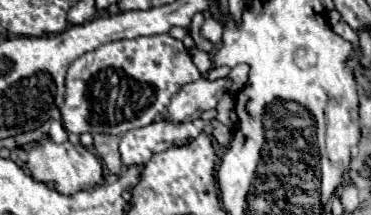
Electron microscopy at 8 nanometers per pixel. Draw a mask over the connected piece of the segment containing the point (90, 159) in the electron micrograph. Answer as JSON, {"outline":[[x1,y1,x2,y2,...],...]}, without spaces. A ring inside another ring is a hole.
{"outline":[[45,140,43,146,29,152,27,168,35,180,47,184,47,188,57,190,59,194,65,194,65,196,71,196,79,190,91,190,91,188,99,186,101,178,103,178,101,160,91,150,87,150,85,146,71,144,71,142,55,144,53,140]]}

